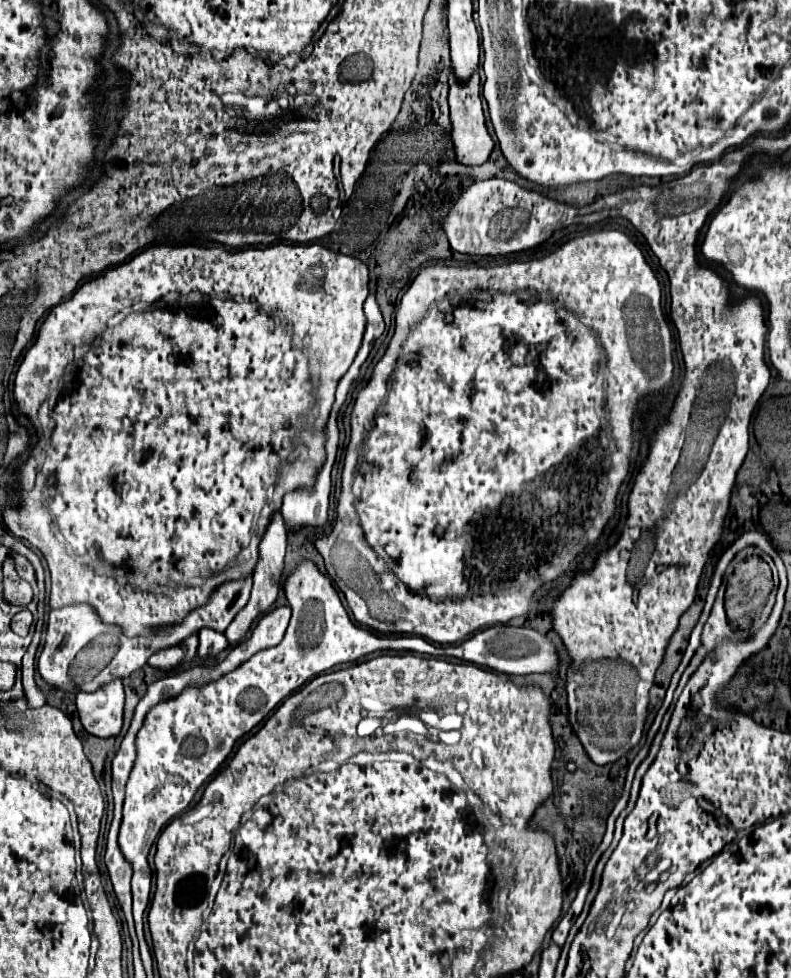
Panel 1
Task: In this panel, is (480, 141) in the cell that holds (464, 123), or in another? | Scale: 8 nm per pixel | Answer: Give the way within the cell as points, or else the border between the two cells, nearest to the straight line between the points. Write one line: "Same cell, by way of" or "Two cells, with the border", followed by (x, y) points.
Same cell, by way of (477, 128)

